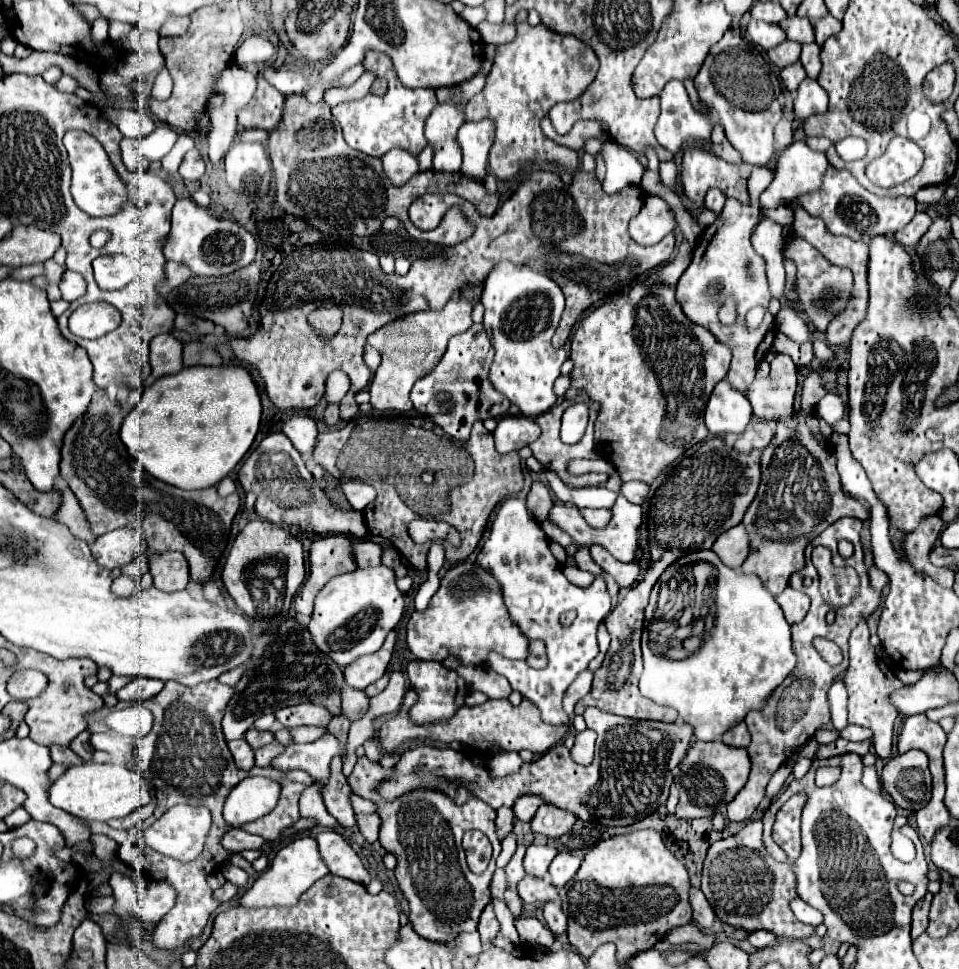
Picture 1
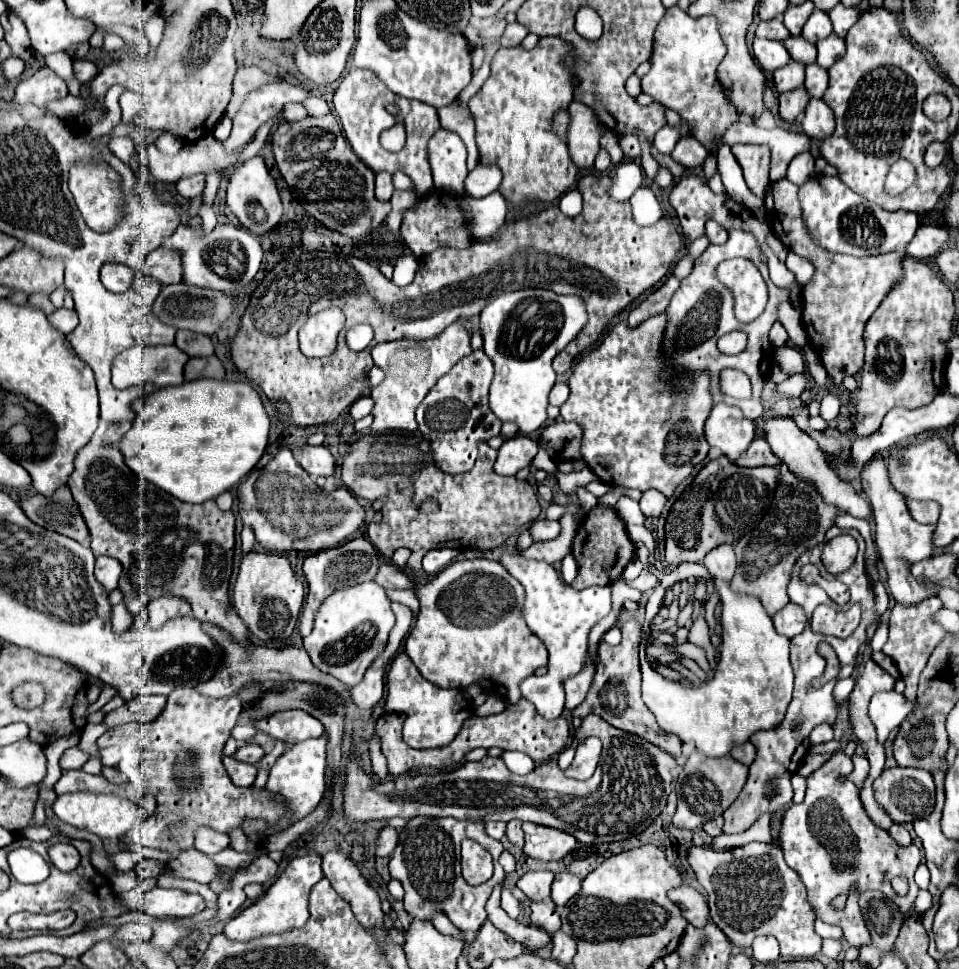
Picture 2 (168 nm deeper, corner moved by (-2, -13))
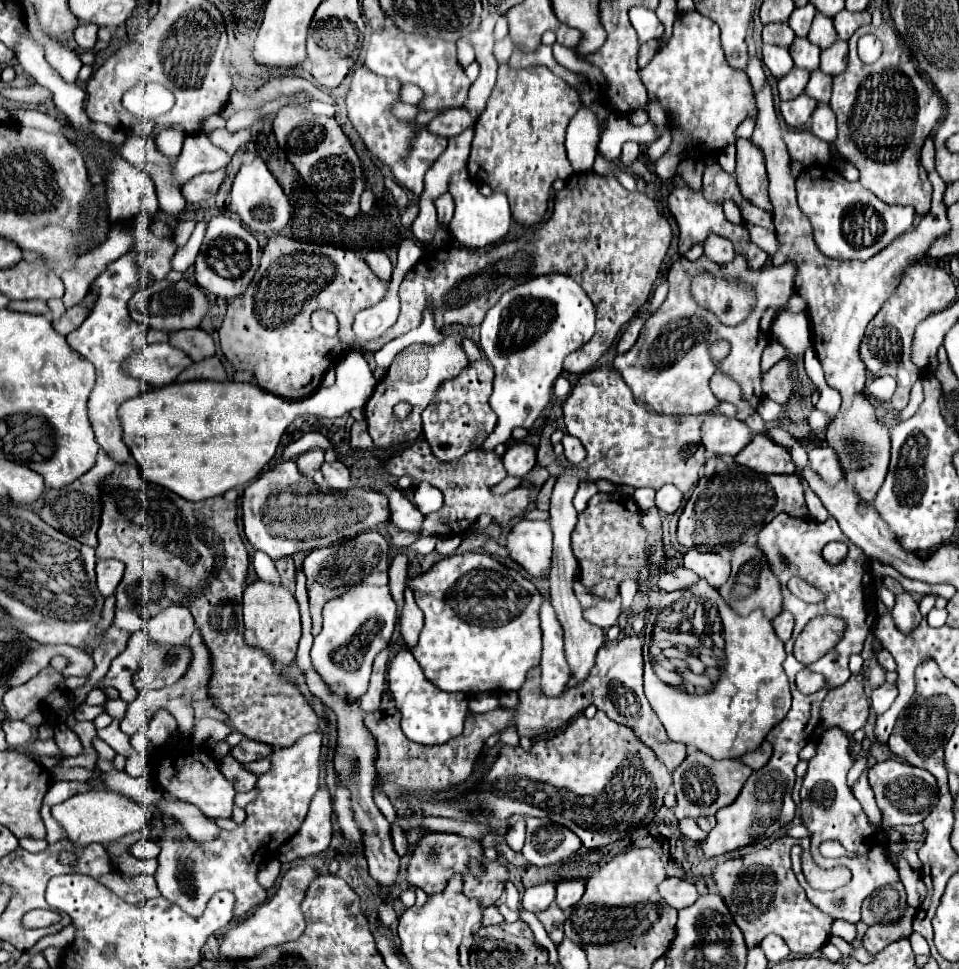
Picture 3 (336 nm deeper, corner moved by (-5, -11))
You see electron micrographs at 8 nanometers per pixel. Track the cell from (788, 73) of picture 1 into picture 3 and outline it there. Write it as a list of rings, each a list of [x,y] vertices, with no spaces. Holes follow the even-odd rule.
[[[803,93],[795,101],[781,101],[779,111],[781,111],[781,115],[789,127],[801,129],[809,123],[815,107],[817,107],[817,101]]]

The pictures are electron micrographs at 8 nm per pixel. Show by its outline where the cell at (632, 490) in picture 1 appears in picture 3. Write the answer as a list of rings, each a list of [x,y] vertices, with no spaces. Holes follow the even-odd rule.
[[[665,485],[657,491],[657,497],[655,497],[655,503],[661,511],[665,513],[675,513],[679,509],[683,501],[683,493],[675,487],[675,485]]]

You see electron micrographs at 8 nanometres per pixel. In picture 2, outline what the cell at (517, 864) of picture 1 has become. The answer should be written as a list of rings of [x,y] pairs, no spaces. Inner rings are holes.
[[[508,883],[506,887],[504,887],[504,891],[502,891],[502,909],[512,917],[512,919],[518,919],[518,915],[520,915],[520,909],[518,909],[518,899],[514,897],[514,893],[512,893],[512,883]]]

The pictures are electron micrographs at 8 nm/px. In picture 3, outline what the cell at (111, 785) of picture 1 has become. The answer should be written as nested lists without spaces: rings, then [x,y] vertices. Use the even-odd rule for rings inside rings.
[[[107,789],[79,793],[79,795],[63,801],[61,805],[51,807],[51,815],[65,829],[69,841],[79,847],[85,847],[89,843],[107,843],[107,841],[119,839],[127,833],[141,831],[143,825],[151,817],[151,813],[145,807],[141,807],[137,801],[127,799],[127,797],[123,797],[115,791],[107,791]]]

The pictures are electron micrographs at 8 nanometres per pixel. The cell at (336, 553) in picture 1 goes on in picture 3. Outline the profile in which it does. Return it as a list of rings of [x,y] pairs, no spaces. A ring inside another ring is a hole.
[[[365,531],[355,539],[343,541],[333,547],[315,549],[303,561],[303,571],[307,575],[307,595],[309,595],[309,611],[313,619],[313,635],[321,631],[321,609],[323,605],[341,595],[355,583],[381,583],[387,585],[387,571],[389,571],[389,541],[379,531]]]

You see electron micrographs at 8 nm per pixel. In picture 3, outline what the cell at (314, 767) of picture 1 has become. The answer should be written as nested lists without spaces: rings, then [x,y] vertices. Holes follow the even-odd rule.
[[[307,733],[299,737],[291,747],[275,749],[271,753],[271,769],[257,779],[257,797],[245,807],[247,819],[235,827],[235,831],[219,831],[213,841],[191,841],[185,827],[175,821],[171,827],[163,827],[159,837],[161,853],[157,857],[159,867],[155,881],[165,899],[177,903],[185,913],[203,915],[207,901],[215,891],[227,889],[235,895],[237,917],[255,909],[267,899],[267,889],[259,885],[257,871],[263,861],[273,859],[279,847],[293,837],[307,817],[311,797],[319,789],[319,755],[321,733]]]

